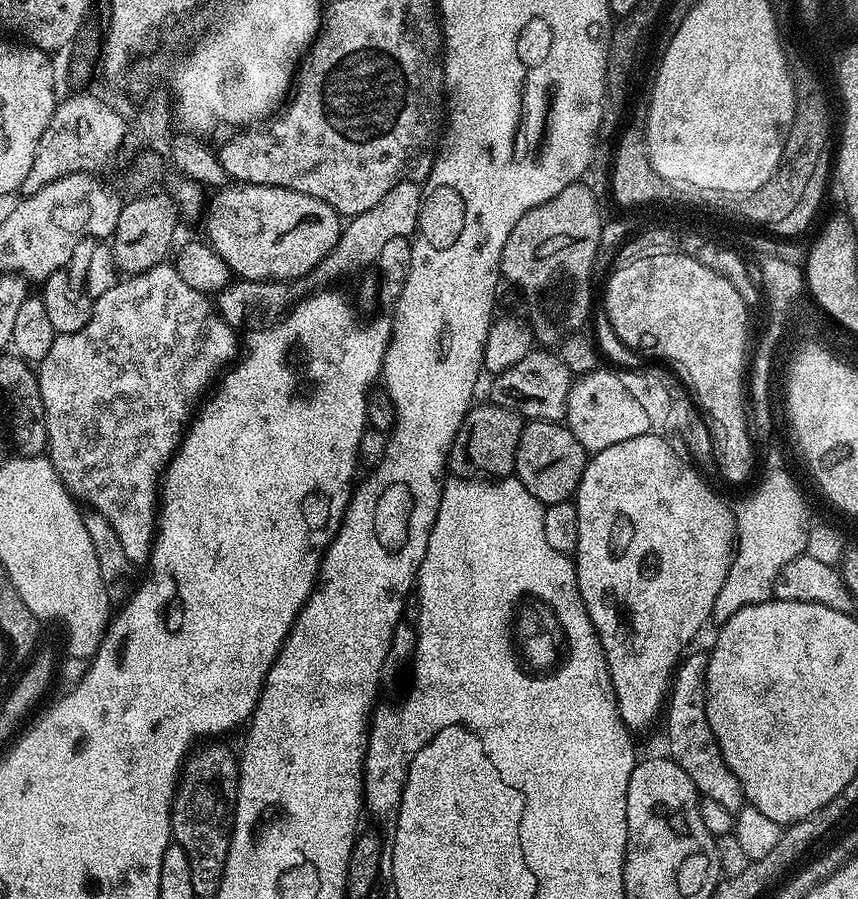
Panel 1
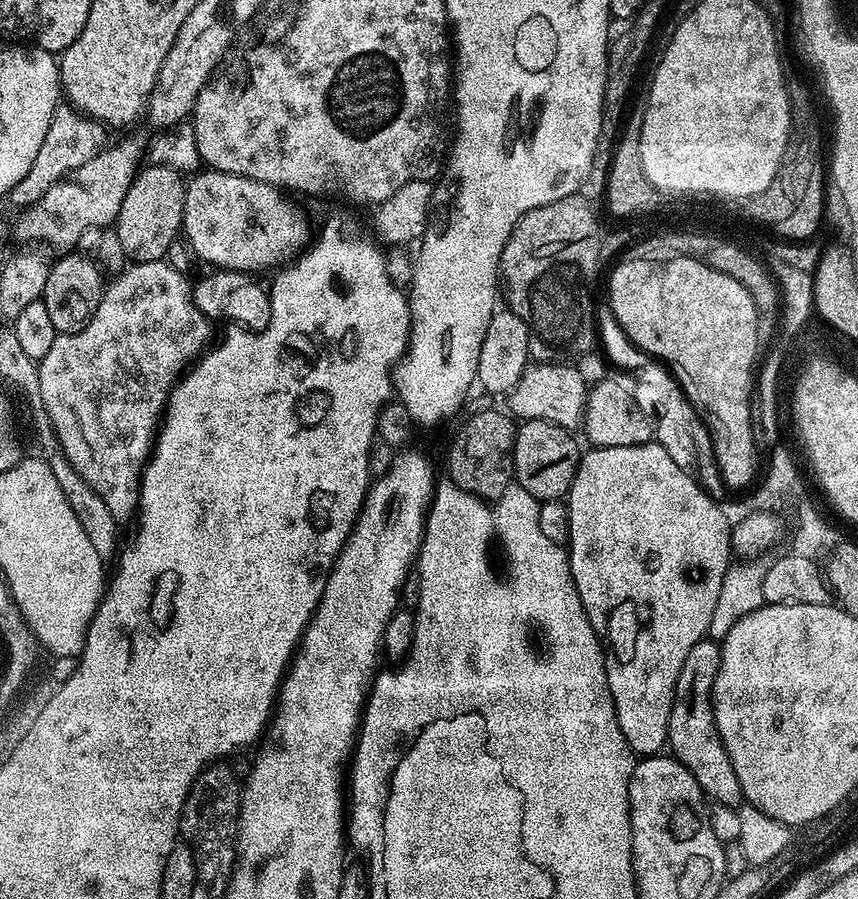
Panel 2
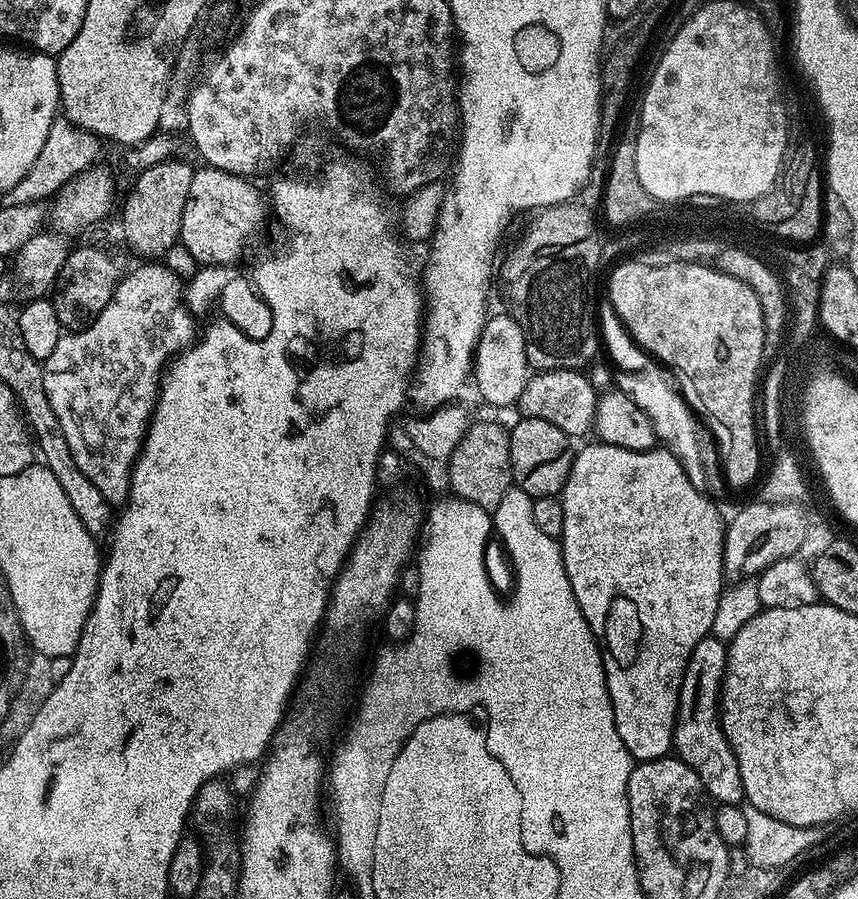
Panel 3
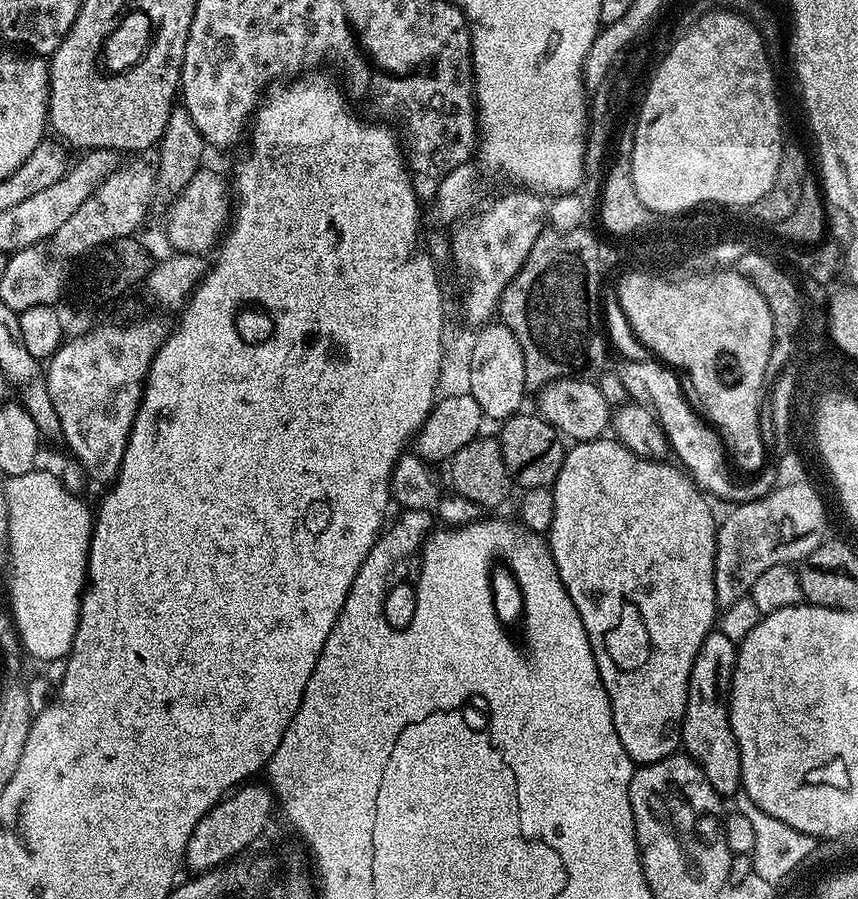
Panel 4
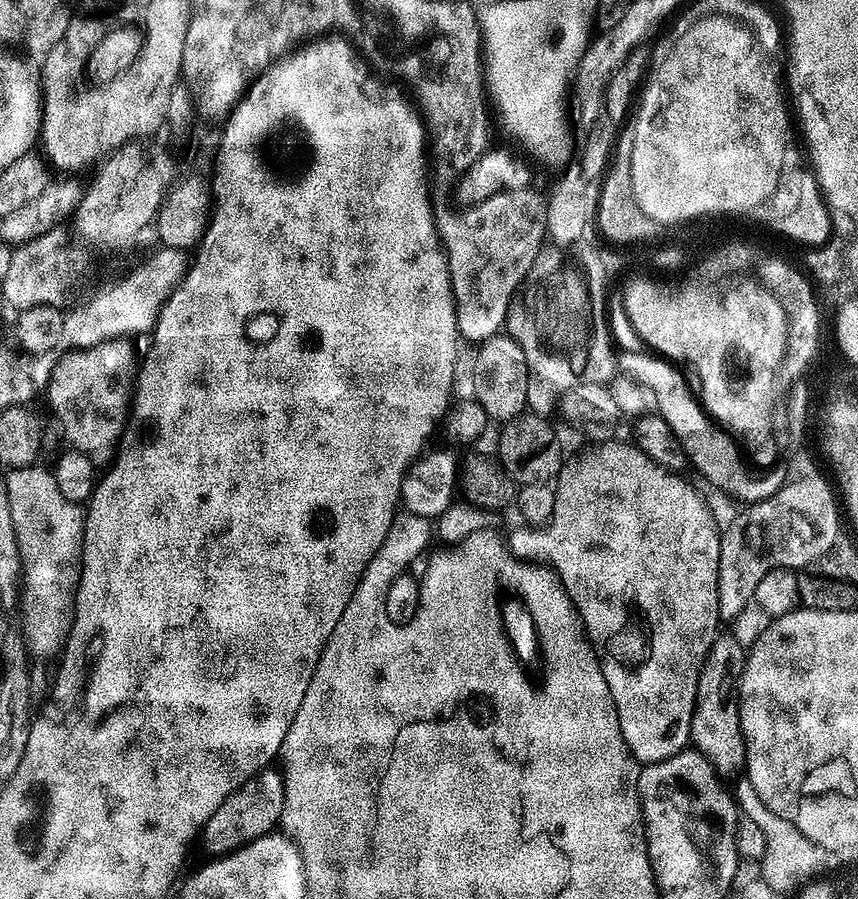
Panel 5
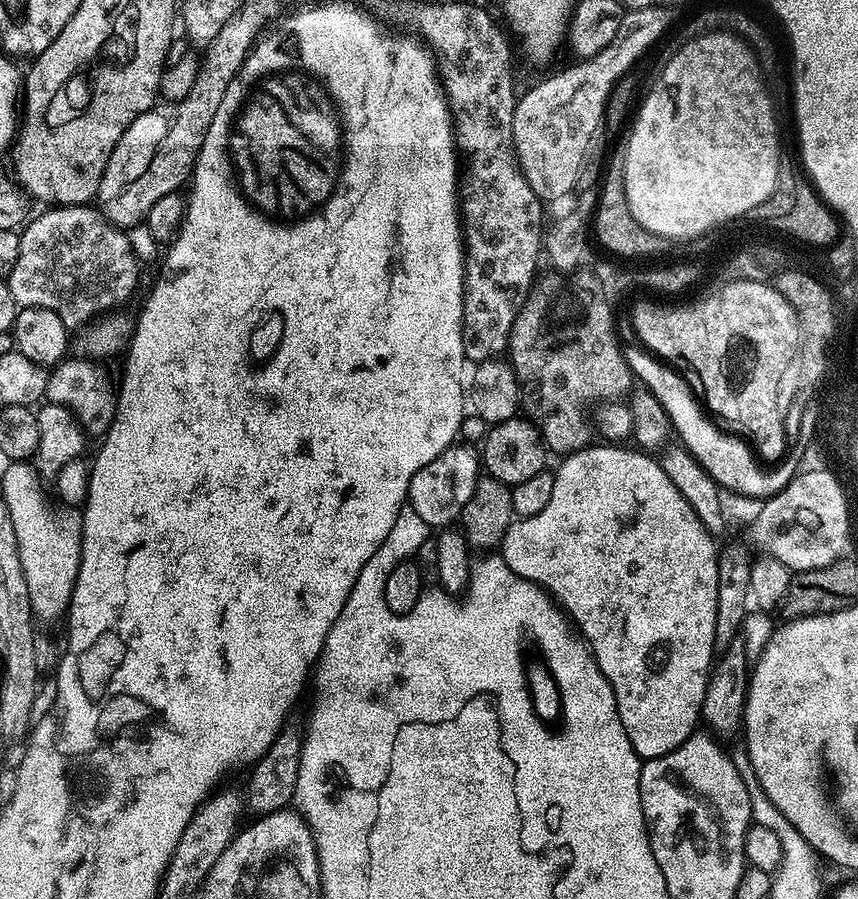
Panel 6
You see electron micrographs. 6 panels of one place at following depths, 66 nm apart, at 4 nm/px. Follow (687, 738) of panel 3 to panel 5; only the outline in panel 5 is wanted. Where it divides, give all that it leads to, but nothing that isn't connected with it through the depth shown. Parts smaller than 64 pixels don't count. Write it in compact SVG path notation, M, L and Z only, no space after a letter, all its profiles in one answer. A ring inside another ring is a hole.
M731 634L717 635L698 678L690 744L695 751L702 753L724 778L735 777L745 767L746 742L740 721L740 679L745 655L746 650L740 645L738 638Z

